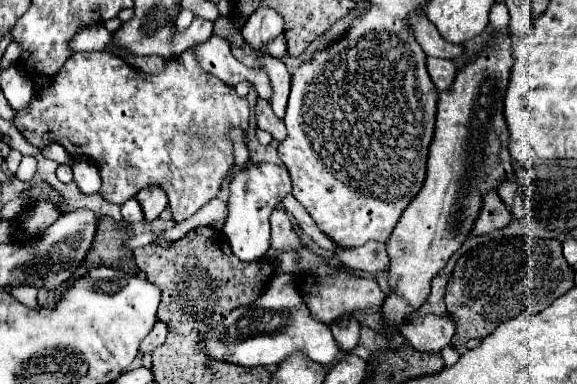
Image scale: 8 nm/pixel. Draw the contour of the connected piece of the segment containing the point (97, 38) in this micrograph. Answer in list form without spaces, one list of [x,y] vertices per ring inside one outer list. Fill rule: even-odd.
[[[86,26],[84,30],[80,30],[76,34],[76,38],[72,38],[72,54],[74,52],[96,52],[96,50],[104,50],[110,48],[110,32],[102,26]]]

